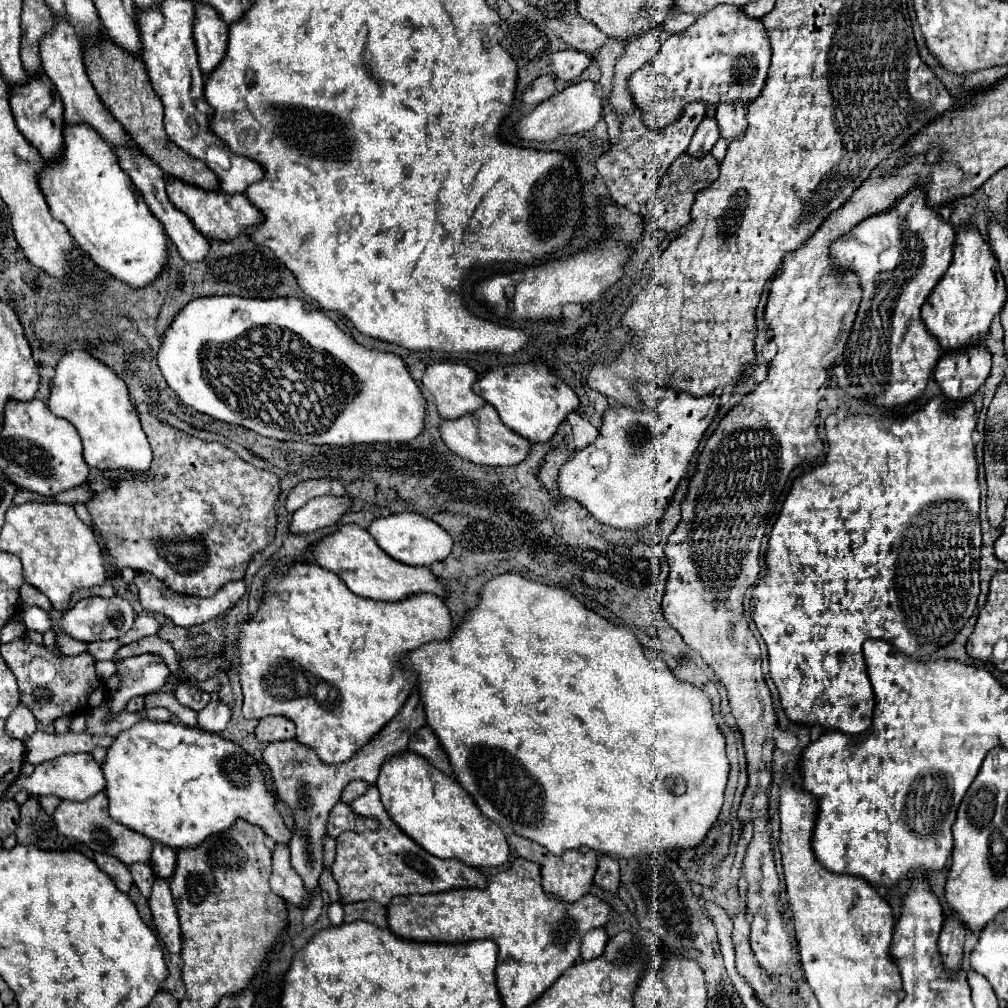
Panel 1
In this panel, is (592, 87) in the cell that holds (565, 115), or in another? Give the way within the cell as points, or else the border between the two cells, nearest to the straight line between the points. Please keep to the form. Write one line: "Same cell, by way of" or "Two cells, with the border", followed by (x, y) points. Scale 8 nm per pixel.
Same cell, by way of (582, 103)

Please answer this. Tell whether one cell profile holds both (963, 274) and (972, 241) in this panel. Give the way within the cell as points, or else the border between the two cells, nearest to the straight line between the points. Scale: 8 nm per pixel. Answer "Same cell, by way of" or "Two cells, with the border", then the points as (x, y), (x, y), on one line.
Same cell, by way of (969, 259)

